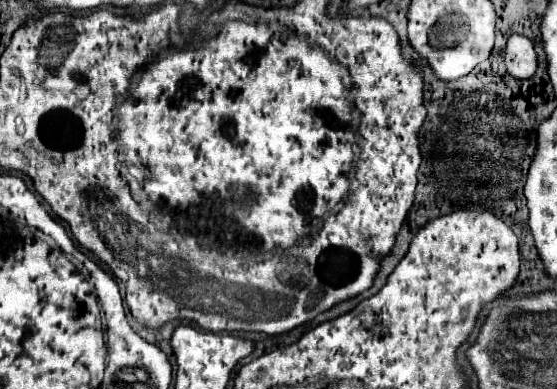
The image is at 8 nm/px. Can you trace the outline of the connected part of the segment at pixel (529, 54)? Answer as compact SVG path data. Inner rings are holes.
M511 35L505 47L507 73L515 79L531 79L537 71L537 53L533 41L523 35Z

